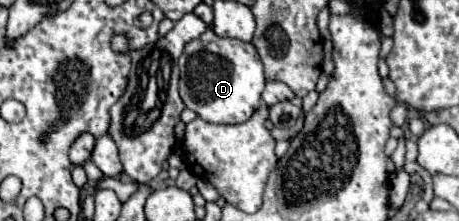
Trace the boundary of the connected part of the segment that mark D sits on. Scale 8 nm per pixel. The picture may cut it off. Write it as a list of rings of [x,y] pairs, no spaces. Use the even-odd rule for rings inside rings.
[[[209,27],[199,39],[187,43],[183,55],[179,57],[179,69],[179,95],[185,107],[209,123],[245,123],[261,105],[265,77],[261,59],[251,43],[219,39]]]

